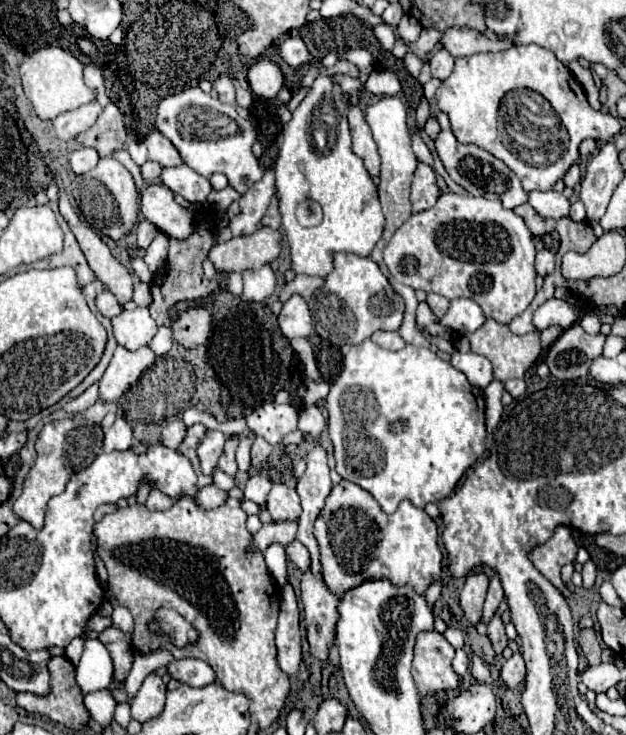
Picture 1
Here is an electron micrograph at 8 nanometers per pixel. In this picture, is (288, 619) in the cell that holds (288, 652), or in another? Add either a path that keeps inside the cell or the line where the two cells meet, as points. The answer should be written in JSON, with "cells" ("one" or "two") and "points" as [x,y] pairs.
{"cells":"one","points":[[292,652]]}

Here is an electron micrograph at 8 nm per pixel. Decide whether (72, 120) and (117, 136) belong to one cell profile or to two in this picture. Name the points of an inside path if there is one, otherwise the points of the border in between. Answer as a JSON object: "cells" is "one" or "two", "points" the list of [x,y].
{"cells":"two","points":[[75,141],[75,139],[81,133],[84,133],[85,131],[87,131],[87,129],[90,129],[95,124],[97,117],[101,114],[103,105]]}

